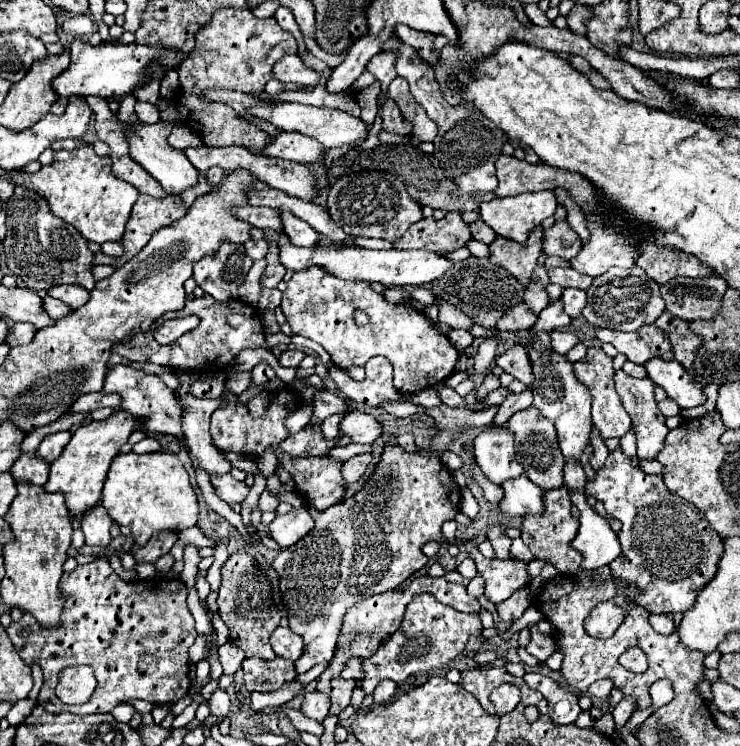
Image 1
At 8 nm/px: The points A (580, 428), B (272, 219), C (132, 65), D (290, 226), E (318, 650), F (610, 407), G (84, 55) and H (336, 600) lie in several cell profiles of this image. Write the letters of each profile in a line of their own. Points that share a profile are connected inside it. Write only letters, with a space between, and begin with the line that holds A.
A
B
C G
D
E H
F

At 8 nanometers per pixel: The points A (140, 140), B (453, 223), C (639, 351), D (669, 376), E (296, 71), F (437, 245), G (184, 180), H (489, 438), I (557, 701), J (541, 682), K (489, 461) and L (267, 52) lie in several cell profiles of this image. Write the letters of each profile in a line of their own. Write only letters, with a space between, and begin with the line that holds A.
A G
B F
C
D
E
H K
I J
L

